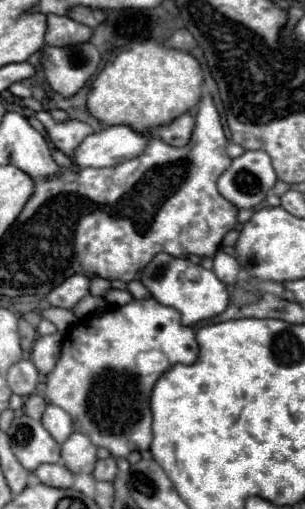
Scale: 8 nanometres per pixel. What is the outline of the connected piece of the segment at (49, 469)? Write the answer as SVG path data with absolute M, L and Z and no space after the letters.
M41 464L35 470L35 476L41 484L49 484L53 488L71 488L73 474L63 464Z

